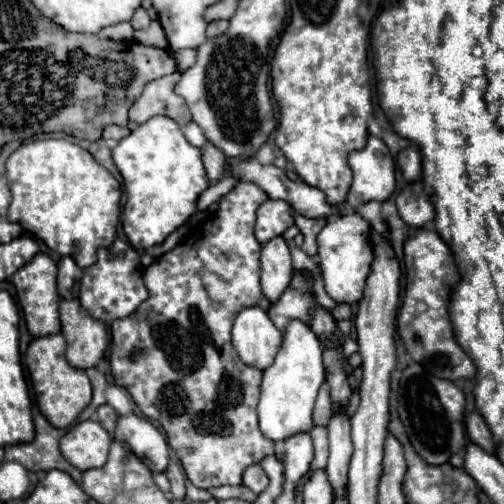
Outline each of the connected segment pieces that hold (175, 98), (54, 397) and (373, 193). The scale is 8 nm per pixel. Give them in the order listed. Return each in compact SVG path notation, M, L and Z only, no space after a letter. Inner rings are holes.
M174 71L162 79L154 79L144 87L144 93L136 99L130 107L130 121L132 123L146 123L150 117L166 115L174 119L180 127L186 127L192 121L192 115L186 107L186 101L174 93L174 85L178 83L180 73Z
M58 333L58 335L34 339L24 355L24 363L30 373L30 383L36 395L36 403L42 415L58 429L70 427L78 419L78 415L86 409L86 405L92 401L92 387L88 375L82 369L70 367L66 363L64 351L66 351L66 341Z
M368 135L364 149L350 153L350 169L354 173L346 203L352 209L368 201L386 201L394 193L394 159L382 139Z

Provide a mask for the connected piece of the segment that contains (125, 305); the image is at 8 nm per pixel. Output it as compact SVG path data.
M116 239L112 247L98 251L98 261L84 269L84 277L80 281L80 305L94 317L104 323L114 319L124 319L132 315L142 301L148 299L148 291L144 287L140 257L132 245Z

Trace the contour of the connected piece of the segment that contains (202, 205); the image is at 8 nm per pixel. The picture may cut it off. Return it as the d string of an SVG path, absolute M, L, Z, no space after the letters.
M226 175L222 177L218 183L210 185L198 199L198 211L204 211L206 207L210 207L214 201L218 201L222 195L226 195L234 185L238 183L238 179L234 175Z

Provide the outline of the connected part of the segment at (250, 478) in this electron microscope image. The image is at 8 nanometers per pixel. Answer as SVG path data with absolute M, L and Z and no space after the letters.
M250 465L244 471L244 485L250 487L254 493L262 493L268 487L268 475L260 465Z

